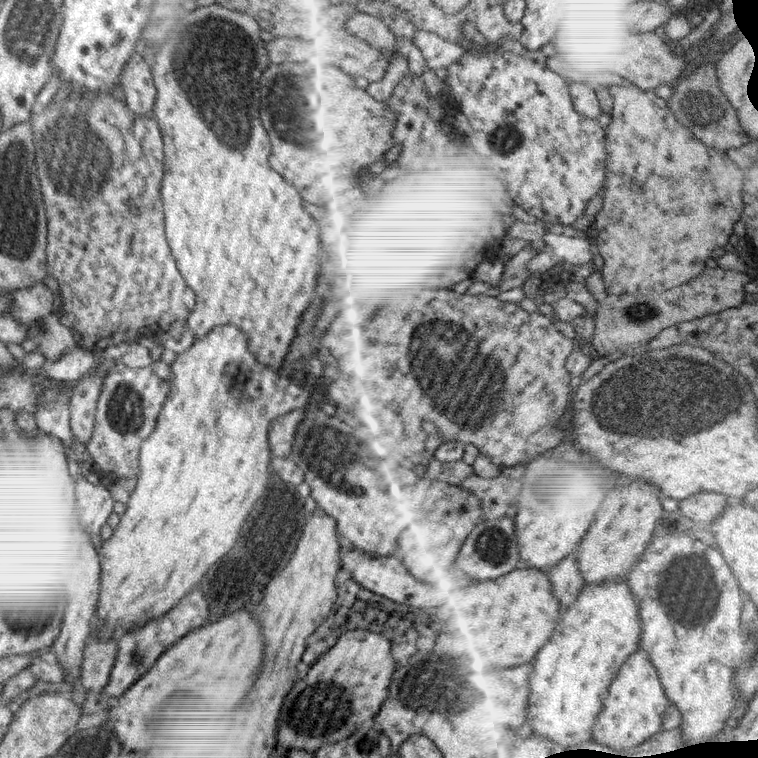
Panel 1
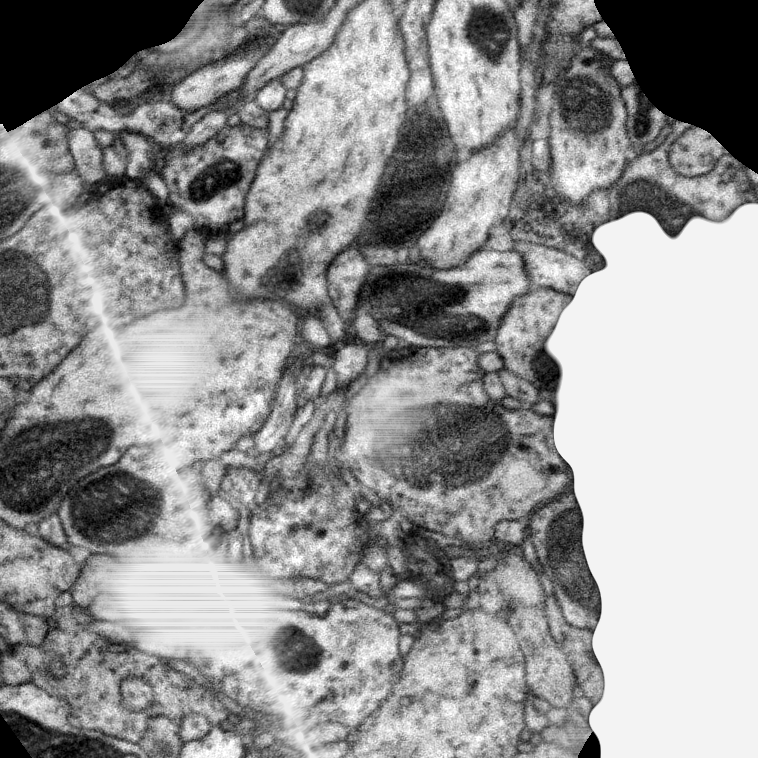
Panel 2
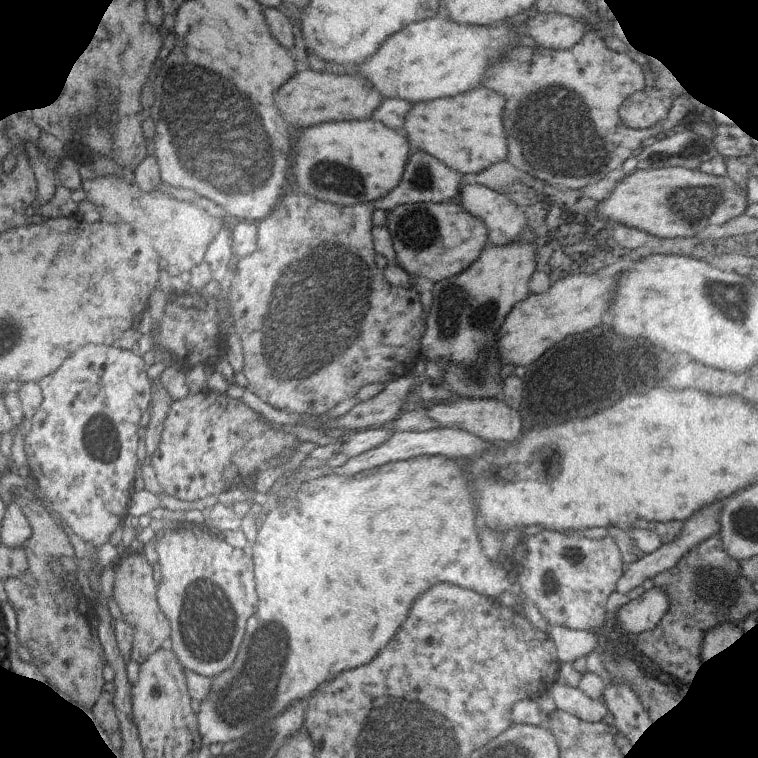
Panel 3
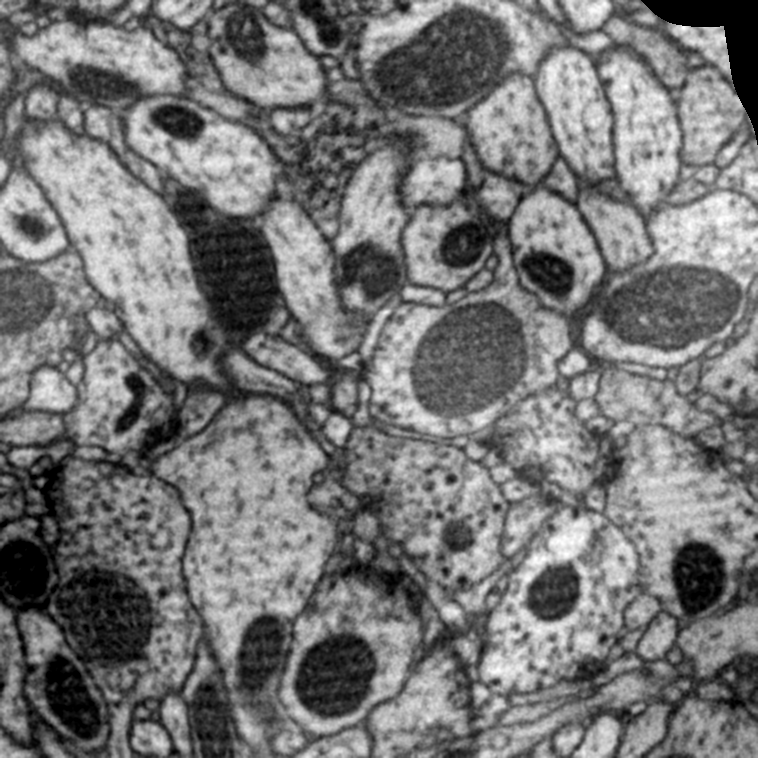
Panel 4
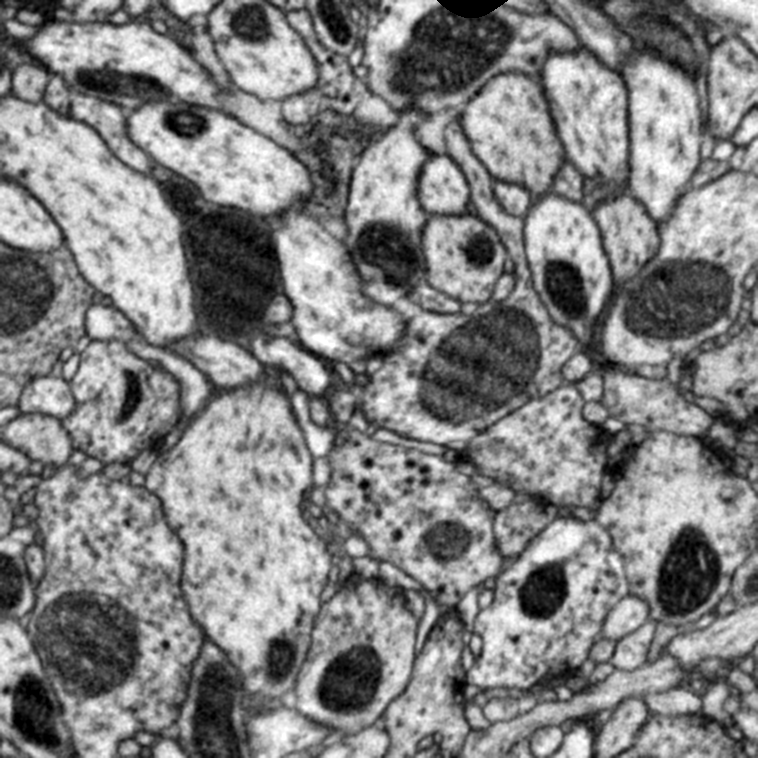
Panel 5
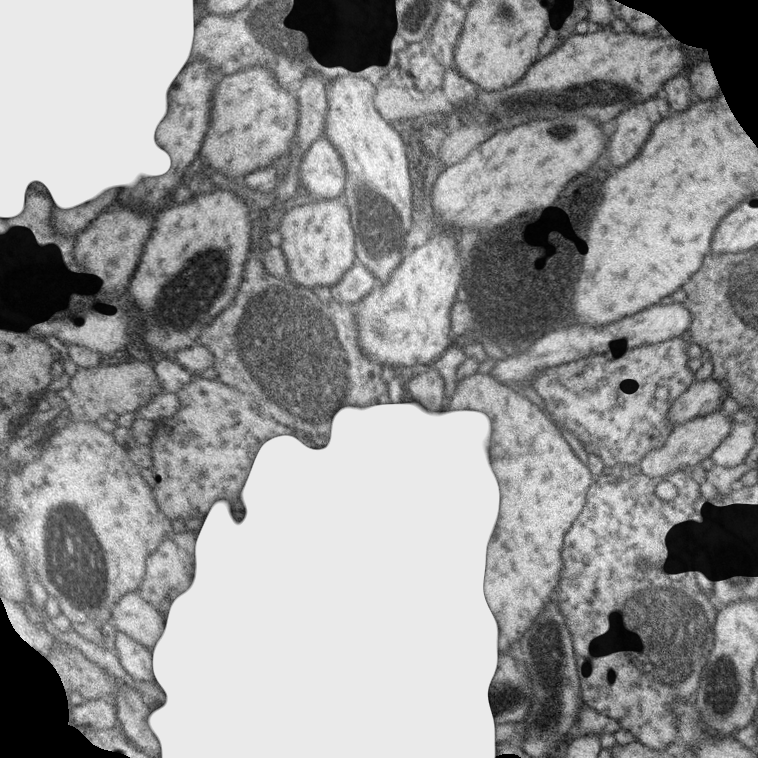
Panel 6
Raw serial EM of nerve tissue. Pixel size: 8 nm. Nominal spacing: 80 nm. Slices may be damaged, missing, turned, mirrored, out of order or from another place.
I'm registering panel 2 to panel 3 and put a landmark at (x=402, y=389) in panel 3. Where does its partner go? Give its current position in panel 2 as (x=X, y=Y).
(x=375, y=355)

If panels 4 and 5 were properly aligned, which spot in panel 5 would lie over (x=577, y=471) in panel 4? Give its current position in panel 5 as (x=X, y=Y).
(x=578, y=474)

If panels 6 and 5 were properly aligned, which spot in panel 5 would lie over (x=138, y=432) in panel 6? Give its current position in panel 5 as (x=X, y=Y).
(x=618, y=442)

